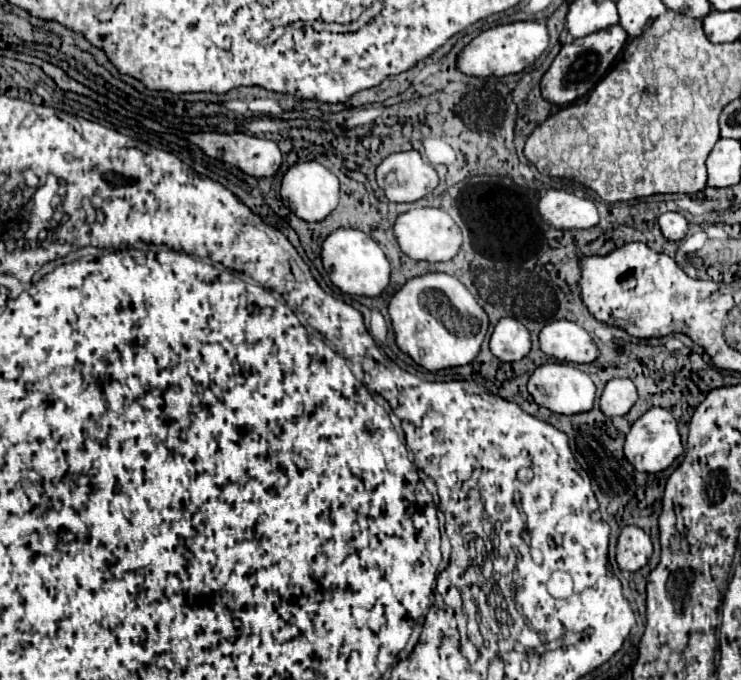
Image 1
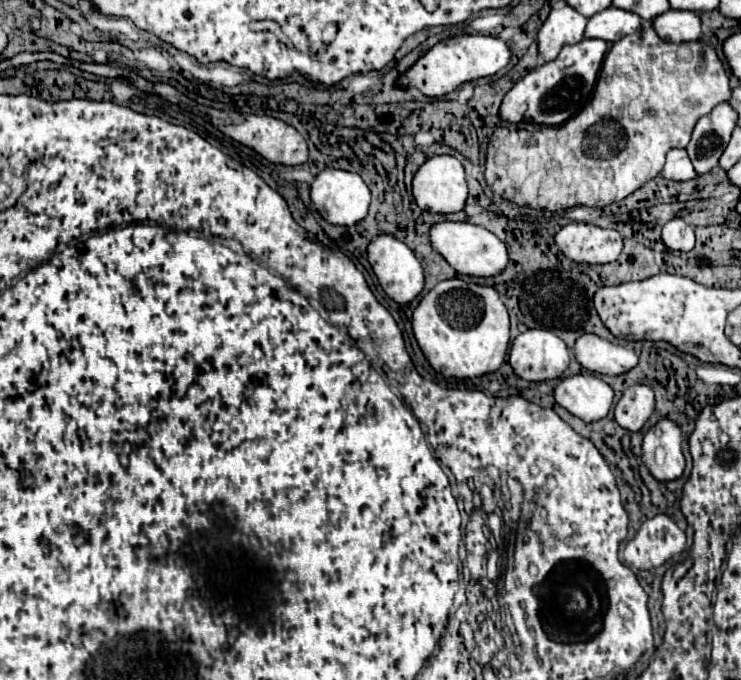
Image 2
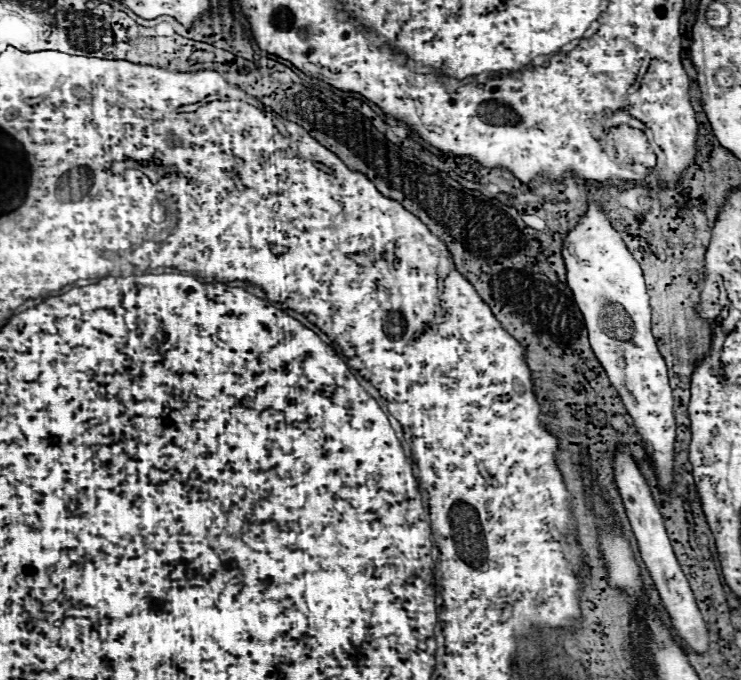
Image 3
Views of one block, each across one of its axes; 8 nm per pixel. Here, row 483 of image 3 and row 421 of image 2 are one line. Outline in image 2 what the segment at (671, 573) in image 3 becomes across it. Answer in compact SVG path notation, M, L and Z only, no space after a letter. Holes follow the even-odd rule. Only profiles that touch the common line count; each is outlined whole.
M630 386L616 402L614 418L622 428L636 432L646 424L652 410L654 410L654 392L648 386Z

